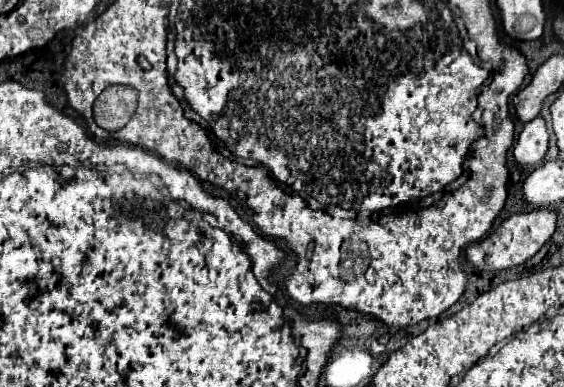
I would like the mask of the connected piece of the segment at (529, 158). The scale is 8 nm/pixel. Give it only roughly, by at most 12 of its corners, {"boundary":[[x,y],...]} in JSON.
{"boundary":[[542,116],[530,120],[518,136],[514,158],[536,164],[548,150]]}

